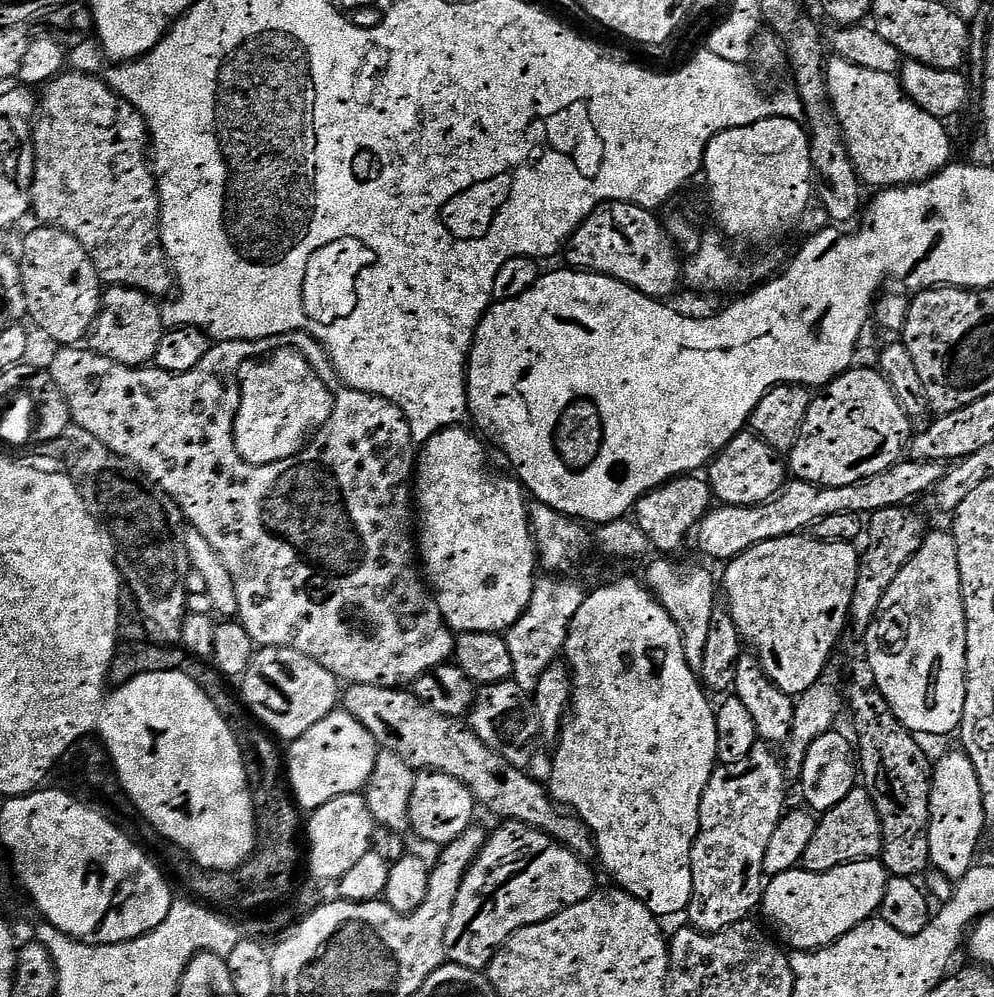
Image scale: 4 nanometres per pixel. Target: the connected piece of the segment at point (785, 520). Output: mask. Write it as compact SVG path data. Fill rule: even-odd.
M904 458L899 464L890 466L890 470L882 470L882 474L866 478L854 486L823 488L805 480L793 479L785 483L782 491L773 500L768 500L764 504L741 508L713 507L695 529L694 540L700 543L700 548L706 555L727 562L762 542L803 533L822 518L830 518L830 514L847 512L871 514L878 510L907 505L915 496L920 496L923 492L931 493L945 473L943 463Z

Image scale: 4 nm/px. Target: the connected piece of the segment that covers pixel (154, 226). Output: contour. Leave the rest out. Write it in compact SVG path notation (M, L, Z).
M69 71L61 74L43 89L44 100L39 101L38 115L32 129L33 150L36 155L36 165L33 172L33 186L31 191L31 211L36 214L41 225L50 228L61 228L66 234L78 238L90 254L90 258L96 267L96 273L105 285L118 288L137 288L140 292L146 292L153 298L161 298L174 288L174 277L168 263L168 256L160 246L160 194L156 187L156 174L150 163L150 137L148 124L144 121L144 115L137 108L123 100L119 94L112 91L101 79L92 76L83 76L80 72Z

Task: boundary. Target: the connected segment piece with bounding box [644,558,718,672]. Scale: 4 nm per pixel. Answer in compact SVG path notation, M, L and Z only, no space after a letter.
M670 558L656 559L660 560L649 566L644 577L645 583L656 593L656 599L683 632L687 661L690 662L691 668L698 672L703 666L713 610L718 602L717 579L715 582L711 572L700 566L682 567L680 563L670 561L673 560Z

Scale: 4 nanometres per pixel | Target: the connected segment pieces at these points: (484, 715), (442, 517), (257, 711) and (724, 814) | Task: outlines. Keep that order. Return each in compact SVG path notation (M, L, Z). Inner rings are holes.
M513 679L503 680L497 684L485 684L477 691L472 711L466 717L474 734L490 746L506 762L515 768L531 769L532 751L536 748L536 739L542 736L540 731L540 715L536 709L536 701L526 690L522 690Z
M464 426L444 428L443 431L434 434L423 444L416 457L414 508L418 513L418 560L426 573L427 583L435 595L436 605L440 607L440 612L444 615L444 621L448 623L448 627L452 629L453 633L494 632L504 634L522 618L523 612L531 605L531 596L534 594L538 583L538 575L536 576L536 568L538 572L538 553L536 537L532 535L530 500L526 495L524 485L520 483L519 479L500 480L498 473L491 472L488 469L488 456L484 453L485 441L475 431L472 431L473 433L467 432L466 429L467 427Z
M261 647L253 656L252 665L246 670L241 684L244 685L239 695L247 711L269 733L275 734L281 741L284 739L284 742L297 740L310 730L310 726L314 726L314 722L322 722L322 718L338 708L336 676L298 650Z
M757 750L749 754L745 760L738 762L737 764L725 764L717 767L716 771L712 773L710 782L706 786L706 790L702 794L702 802L700 803L700 829L696 835L696 841L694 842L694 850L692 851L692 901L688 904L688 910L686 913L687 923L698 929L700 932L721 932L731 926L731 924L737 924L743 920L749 919L753 915L752 911L761 907L764 898L764 886L766 883L766 877L764 875L764 859L766 858L766 846L770 846L770 838L774 838L774 830L778 826L780 817L784 815L786 811L786 805L784 805L784 799L788 796L788 780L784 777L784 768L776 761L775 751Z

